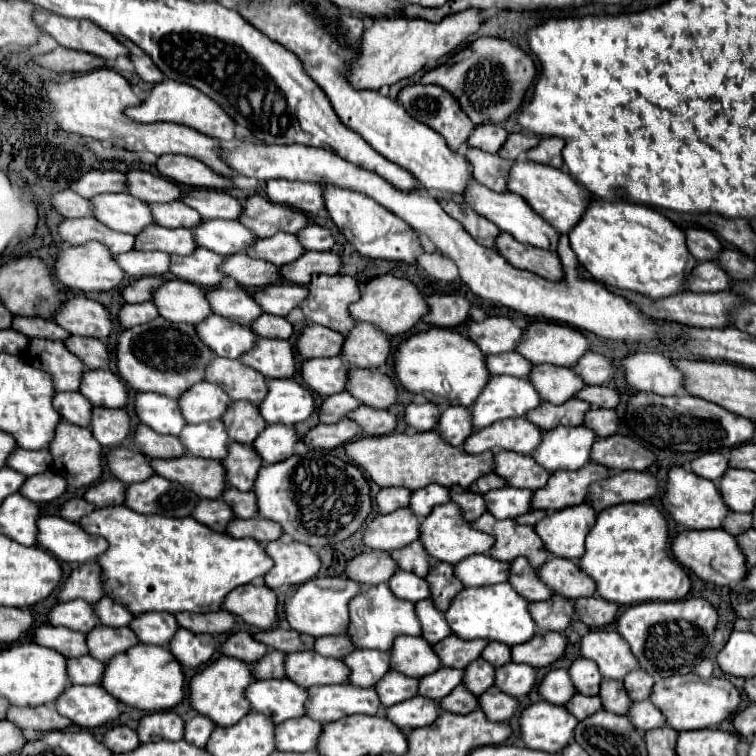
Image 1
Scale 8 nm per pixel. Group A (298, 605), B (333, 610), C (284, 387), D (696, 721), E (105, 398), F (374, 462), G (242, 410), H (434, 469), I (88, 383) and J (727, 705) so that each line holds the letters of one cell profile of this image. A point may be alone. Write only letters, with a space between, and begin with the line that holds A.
A B
C
D J
E I
F H
G

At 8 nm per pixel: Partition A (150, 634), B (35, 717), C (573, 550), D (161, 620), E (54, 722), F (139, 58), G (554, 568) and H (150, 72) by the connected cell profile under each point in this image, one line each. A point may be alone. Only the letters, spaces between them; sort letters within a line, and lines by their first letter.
A D
B E
C
F H
G

